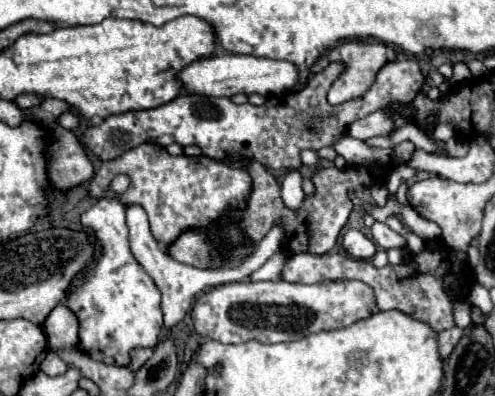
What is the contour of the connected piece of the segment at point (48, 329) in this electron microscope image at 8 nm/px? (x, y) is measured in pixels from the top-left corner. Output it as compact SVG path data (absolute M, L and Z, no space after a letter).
M56 306L44 322L44 332L48 336L48 346L51 350L78 350L78 318L66 306Z

